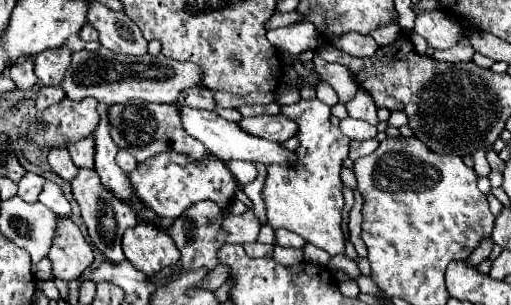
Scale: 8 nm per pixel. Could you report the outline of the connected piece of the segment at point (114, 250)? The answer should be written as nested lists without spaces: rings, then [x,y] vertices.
[[[79,168],[77,176],[71,180],[71,188],[73,188],[73,198],[81,206],[81,216],[83,222],[87,224],[89,238],[93,240],[93,244],[105,254],[105,258],[113,262],[121,262],[125,258],[121,250],[121,236],[127,228],[137,224],[137,214],[101,184],[99,174],[93,168]]]

